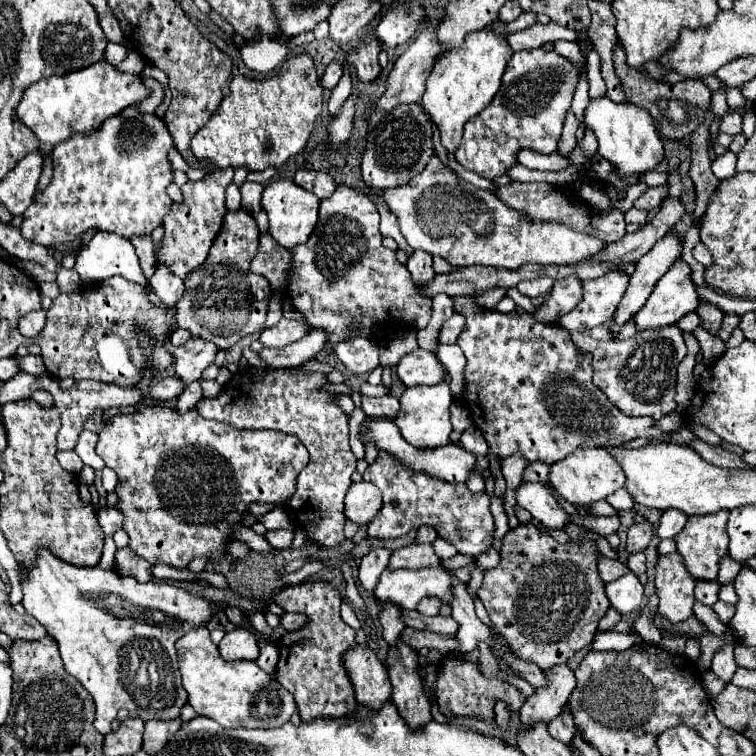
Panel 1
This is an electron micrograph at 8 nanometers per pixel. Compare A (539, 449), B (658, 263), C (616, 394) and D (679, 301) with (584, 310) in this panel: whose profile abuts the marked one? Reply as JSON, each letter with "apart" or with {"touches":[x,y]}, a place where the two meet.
{"A":{"touches":[564,328]},"B":{"touches":[621,298]},"C":{"touches":[591,328]},"D":"apart"}

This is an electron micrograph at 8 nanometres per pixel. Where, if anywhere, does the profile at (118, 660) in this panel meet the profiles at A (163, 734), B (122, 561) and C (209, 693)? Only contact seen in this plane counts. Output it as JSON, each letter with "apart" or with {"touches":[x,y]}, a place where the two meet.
{"A":{"touches":[161,720]},"B":{"touches":[131,577]},"C":{"touches":[178,661]}}

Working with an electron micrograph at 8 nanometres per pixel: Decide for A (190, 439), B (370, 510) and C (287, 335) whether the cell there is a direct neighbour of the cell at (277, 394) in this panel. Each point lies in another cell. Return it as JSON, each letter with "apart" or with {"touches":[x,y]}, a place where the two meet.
{"A":{"touches":[259,430]},"B":{"touches":[343,500]},"C":"apart"}

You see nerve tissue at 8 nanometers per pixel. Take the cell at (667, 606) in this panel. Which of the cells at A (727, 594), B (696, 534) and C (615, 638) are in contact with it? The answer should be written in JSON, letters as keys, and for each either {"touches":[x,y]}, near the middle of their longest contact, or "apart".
{"A":"apart","B":{"touches":[684,566]},"C":"apart"}

